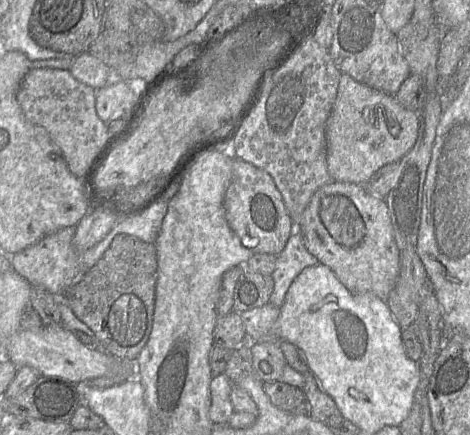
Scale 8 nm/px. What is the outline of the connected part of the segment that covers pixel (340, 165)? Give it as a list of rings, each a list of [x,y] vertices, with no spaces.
[[[341,73],[338,93],[325,124],[327,169],[334,181],[365,184],[381,167],[400,161],[415,145],[419,113],[403,107],[395,96]]]

